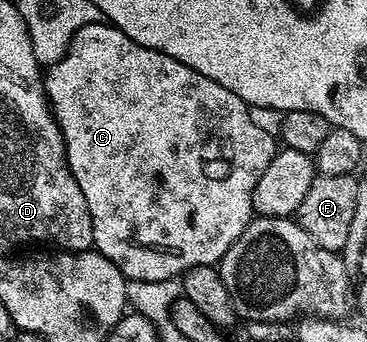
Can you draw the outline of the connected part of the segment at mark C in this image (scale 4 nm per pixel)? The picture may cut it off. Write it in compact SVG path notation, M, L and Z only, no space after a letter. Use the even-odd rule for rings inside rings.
M104 20L91 22L81 28L72 38L64 58L47 67L42 81L48 105L52 108L52 117L56 119L60 132L64 135L64 157L68 159L68 171L74 176L78 188L82 188L82 196L86 196L86 208L90 208L93 247L106 260L113 262L124 273L125 279L134 282L179 279L196 266L216 266L230 244L234 244L234 240L242 236L242 232L252 221L254 188L262 172L270 168L270 160L278 152L277 139L262 132L262 128L258 128L254 120L250 120L248 103L234 96L230 88L222 88L222 84L194 72L194 68L130 40L130 36Z

